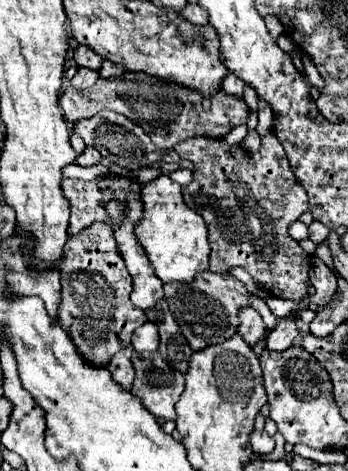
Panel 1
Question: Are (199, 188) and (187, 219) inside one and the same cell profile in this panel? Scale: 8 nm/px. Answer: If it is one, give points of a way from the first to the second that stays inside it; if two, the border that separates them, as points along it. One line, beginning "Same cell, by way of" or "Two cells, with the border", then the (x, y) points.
Two cells, with the border (182, 187), (184, 203), (204, 218), (208, 230), (208, 243), (211, 247), (209, 256), (210, 270)

